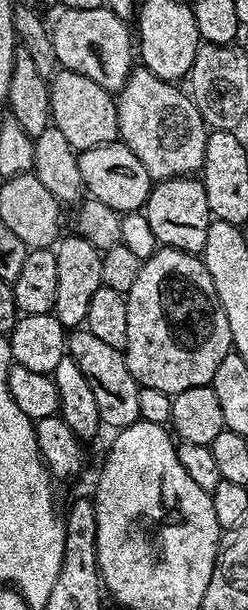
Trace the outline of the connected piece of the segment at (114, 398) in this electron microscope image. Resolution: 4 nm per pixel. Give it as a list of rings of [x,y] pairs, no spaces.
[[[76,328],[67,335],[66,354],[82,368],[82,376],[90,380],[90,388],[94,388],[94,400],[98,400],[100,420],[105,427],[123,428],[140,421],[138,412],[138,392],[140,383],[134,380],[130,368],[124,359],[124,351],[118,348],[110,348],[94,336],[87,328]]]

